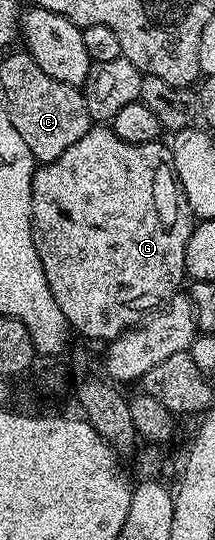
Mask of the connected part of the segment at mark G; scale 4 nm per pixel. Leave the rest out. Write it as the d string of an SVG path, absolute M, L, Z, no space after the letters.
M93 127L89 129L74 147L66 147L56 161L41 164L32 174L32 234L38 255L42 259L42 271L46 271L46 283L50 283L50 291L54 299L58 299L58 307L62 307L62 315L69 326L76 329L84 337L92 341L107 343L143 322L145 318L156 312L161 305L181 292L180 284L186 281L184 256L186 243L192 234L194 214L186 199L186 191L176 174L172 150L160 141L150 143L126 143L114 135L111 127Z

